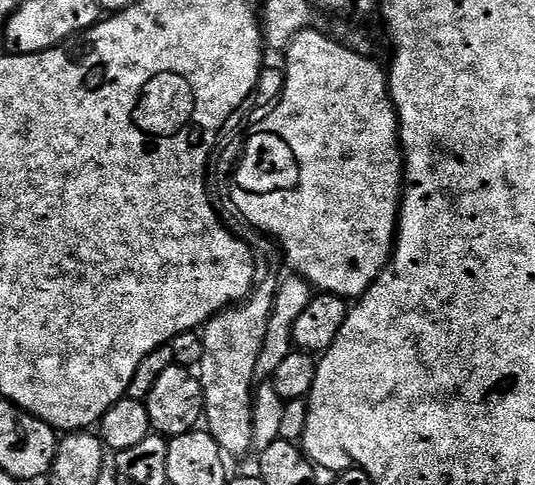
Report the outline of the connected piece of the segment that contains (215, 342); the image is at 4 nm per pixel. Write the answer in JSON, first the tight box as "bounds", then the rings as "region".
{"bounds":[199,304,270,455],"region":[[[268,304],[258,309],[241,308],[245,307],[230,307],[205,322],[203,359],[199,366],[201,385],[205,389],[204,424],[221,450],[229,455],[245,453],[253,445],[253,372],[255,363],[259,363],[259,351],[263,351],[270,310]]]}

